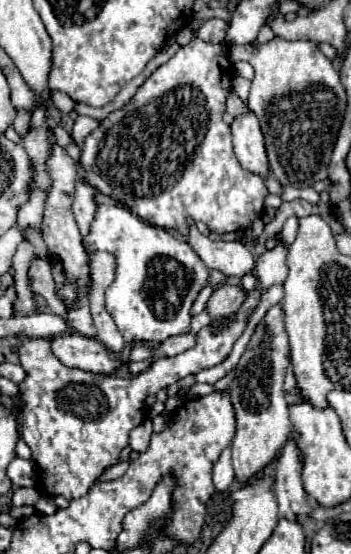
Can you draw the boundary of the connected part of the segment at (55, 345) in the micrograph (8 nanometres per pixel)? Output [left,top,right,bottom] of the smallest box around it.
[50,334,118,374]

